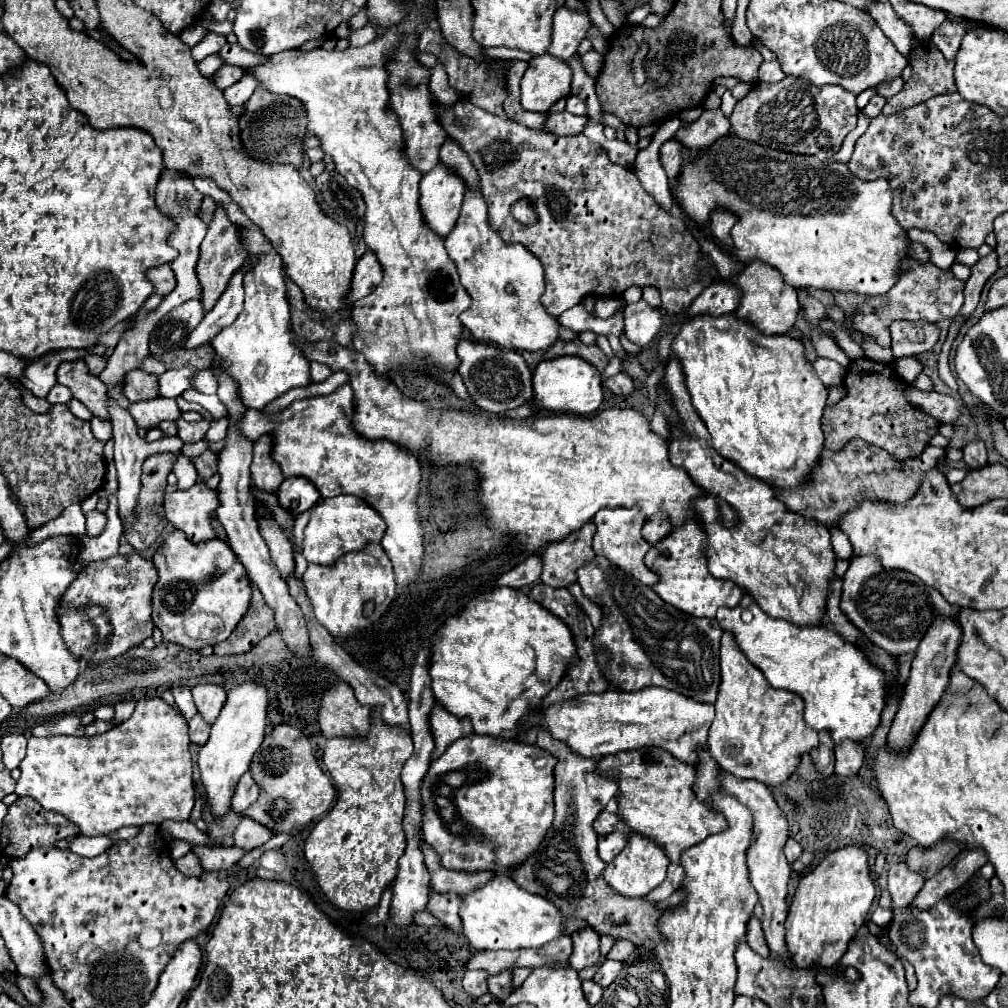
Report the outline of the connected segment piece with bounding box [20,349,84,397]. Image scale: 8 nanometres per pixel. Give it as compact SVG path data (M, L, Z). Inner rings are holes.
M64 349L64 351L52 351L48 355L44 355L38 361L32 361L26 371L24 377L20 379L20 383L34 395L34 397L46 397L48 391L56 385L56 369L60 363L64 361L74 361L74 359L82 359L84 351L76 351L76 349Z

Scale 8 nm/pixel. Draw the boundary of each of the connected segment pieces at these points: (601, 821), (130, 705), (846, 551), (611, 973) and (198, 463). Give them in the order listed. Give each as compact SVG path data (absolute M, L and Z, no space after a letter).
M604 809L604 811L598 815L598 819L594 821L594 831L596 831L598 835L606 835L606 833L612 833L618 825L620 825L618 815Z
M124 701L124 703L118 703L114 709L116 709L116 717L114 717L114 721L116 723L124 723L126 719L130 719L130 715L132 715L132 711L134 711L134 701Z
M832 528L830 534L836 557L842 560L850 559L853 555L853 549L847 535L839 528Z
M604 961L604 965L596 971L596 975L594 975L594 981L600 985L600 987L608 987L614 979L616 979L616 975L618 975L618 971L620 971L620 967L622 967L622 963L620 961Z
M206 449L200 457L194 457L194 459L190 459L190 461L194 463L194 467L196 467L196 471L198 471L198 475L200 475L200 479L202 479L202 481L204 481L204 479L208 479L208 477L212 477L212 475L216 475L218 455L216 455L214 451Z

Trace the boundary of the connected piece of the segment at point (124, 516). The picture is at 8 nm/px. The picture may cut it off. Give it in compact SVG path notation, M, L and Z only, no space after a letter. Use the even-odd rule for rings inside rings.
M114 399L108 401L110 407L110 415L112 415L112 429L114 429L114 461L116 461L116 469L118 469L118 505L120 505L120 519L124 525L132 525L136 521L134 517L134 507L136 507L136 497L140 491L140 467L144 463L144 459L148 455L154 455L163 452L172 452L179 454L183 446L183 441L178 437L164 437L158 441L150 442L140 439L136 423L132 419L132 415L128 411L124 411L122 407L118 407L114 403Z

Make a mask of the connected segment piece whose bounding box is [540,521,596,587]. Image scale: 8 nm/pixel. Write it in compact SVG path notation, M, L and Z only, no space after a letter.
M590 521L576 533L570 533L564 541L552 543L542 553L542 583L550 587L568 587L576 581L576 571L580 565L592 561L592 537L596 525Z

